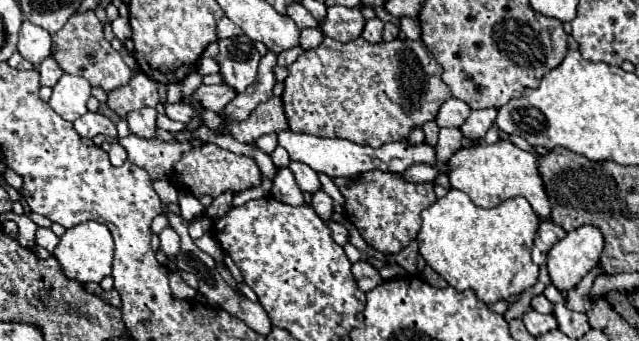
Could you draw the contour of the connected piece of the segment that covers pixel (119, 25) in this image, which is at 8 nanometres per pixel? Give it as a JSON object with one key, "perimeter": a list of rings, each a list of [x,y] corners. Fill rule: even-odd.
{"perimeter":[[[119,16],[117,20],[111,22],[111,28],[113,28],[115,38],[121,40],[121,42],[125,42],[125,40],[131,36],[131,26],[129,26],[129,20],[127,20],[127,18],[121,18],[121,16]]]}

